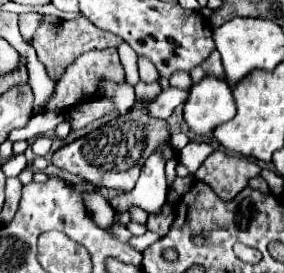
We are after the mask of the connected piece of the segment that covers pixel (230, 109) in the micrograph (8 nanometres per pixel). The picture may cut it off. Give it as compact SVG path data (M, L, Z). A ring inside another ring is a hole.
M204 77L200 83L196 83L190 89L188 101L184 103L184 121L188 123L190 131L198 135L212 133L220 123L226 123L234 115L236 115L236 105L232 97L232 87L224 79L216 79L216 77Z

